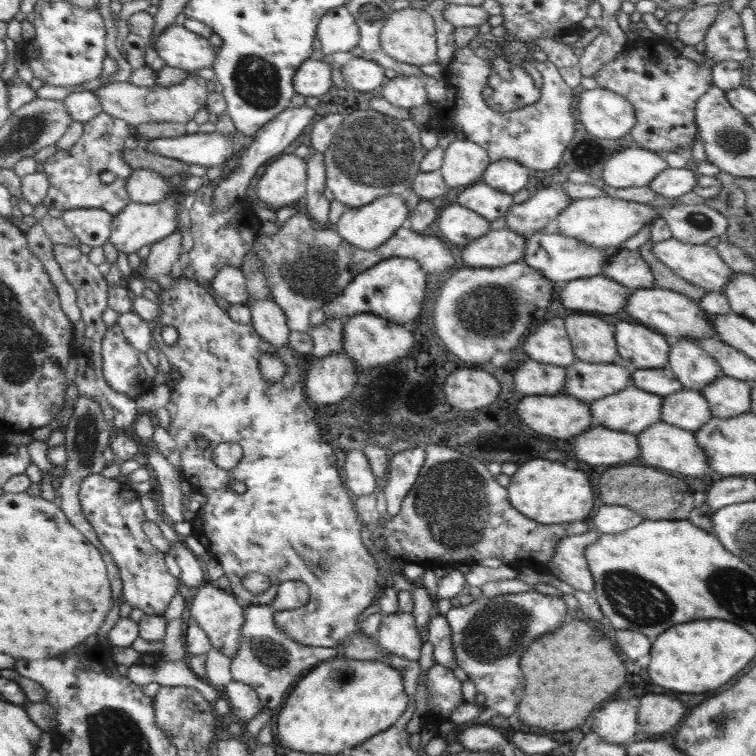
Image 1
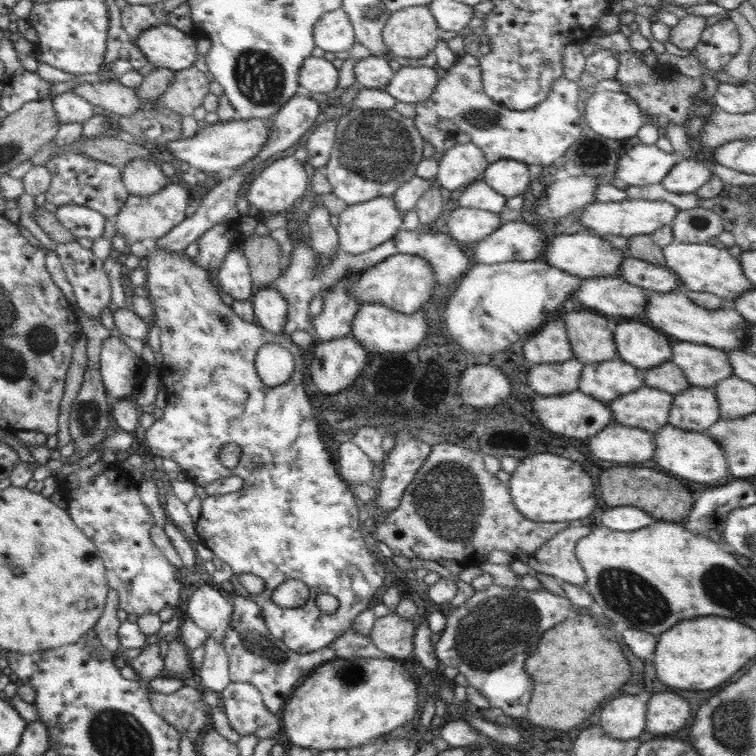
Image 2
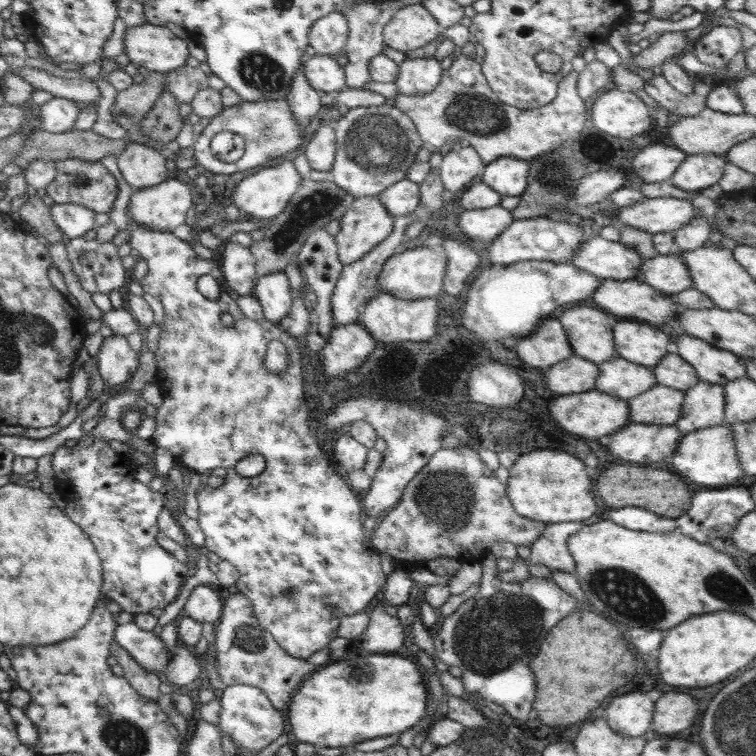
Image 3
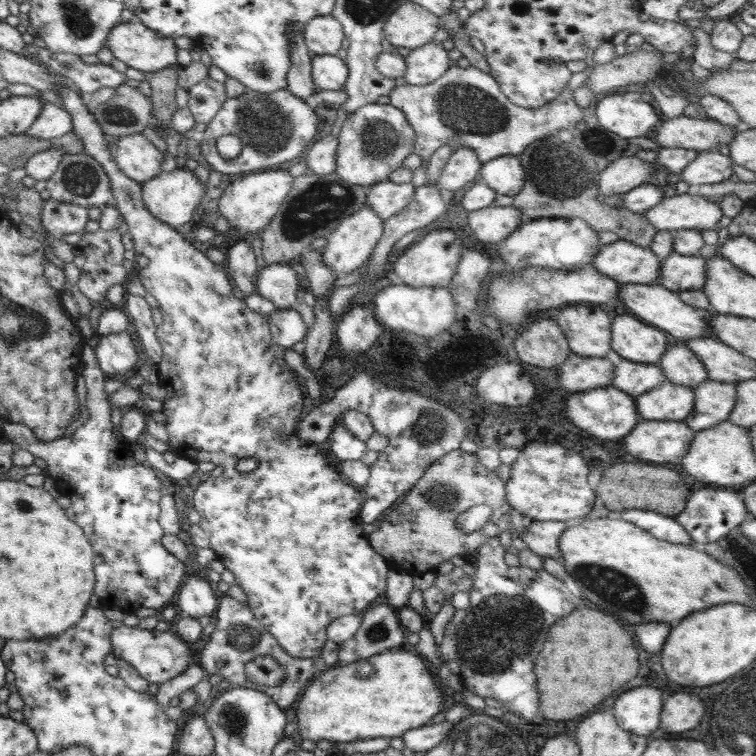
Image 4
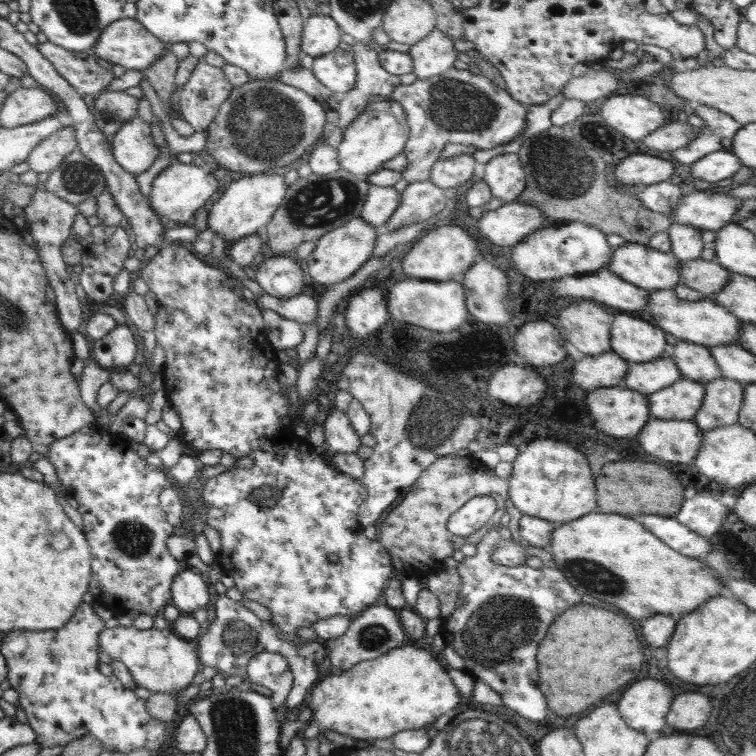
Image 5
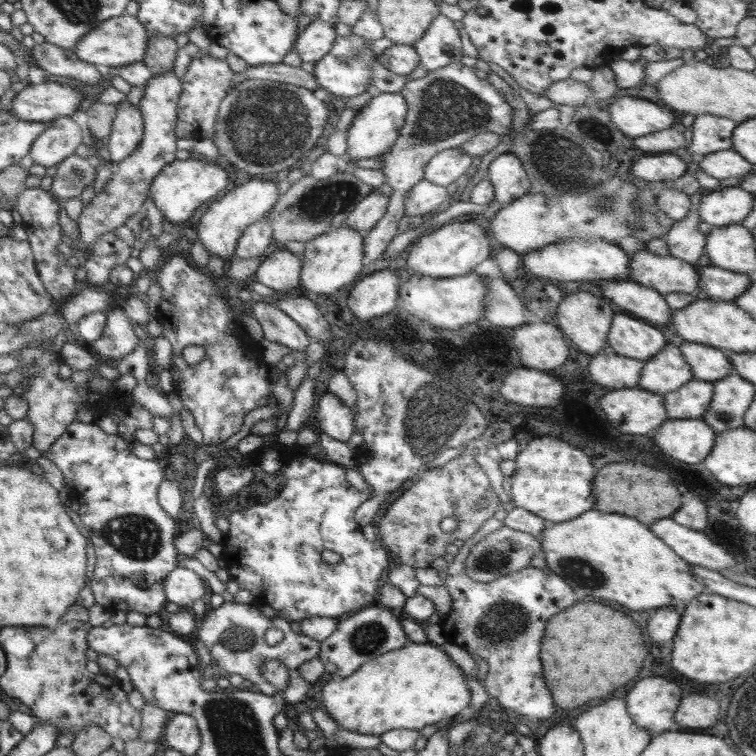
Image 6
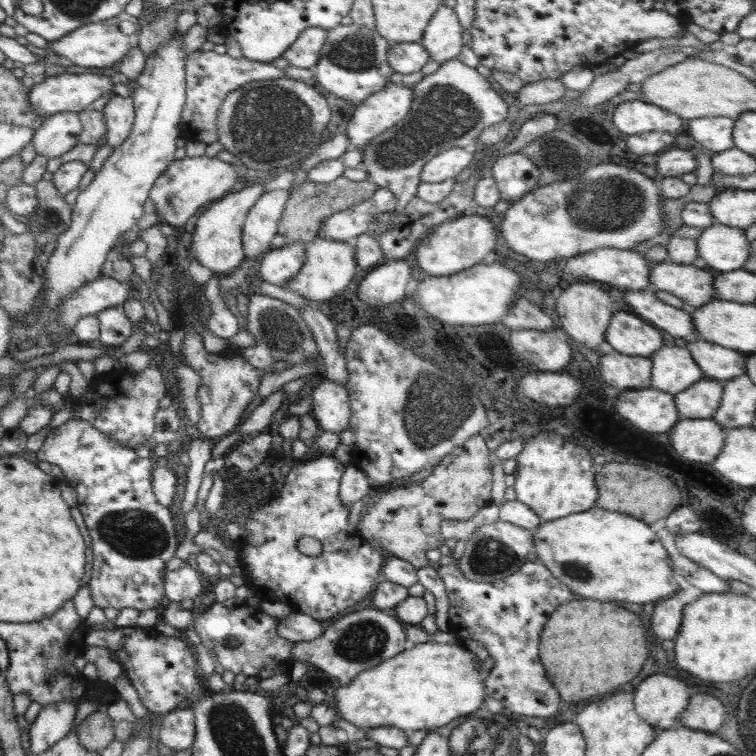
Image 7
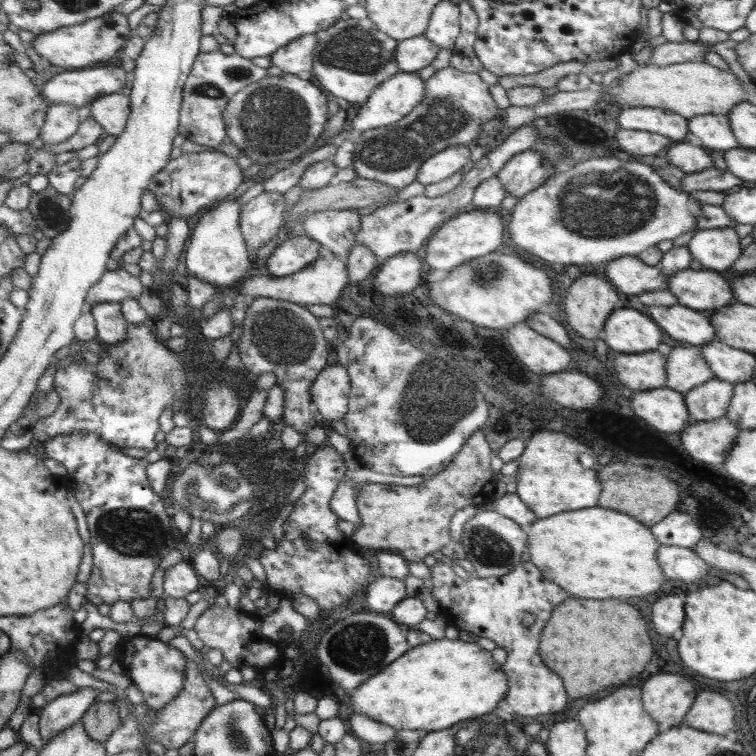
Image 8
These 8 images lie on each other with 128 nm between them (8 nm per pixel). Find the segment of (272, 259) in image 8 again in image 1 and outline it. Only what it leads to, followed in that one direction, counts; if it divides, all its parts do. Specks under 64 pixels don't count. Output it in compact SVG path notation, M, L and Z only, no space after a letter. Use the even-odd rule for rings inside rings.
M272 298L250 300L251 325L260 338L280 350L288 345L288 335L291 331L287 325L284 311Z

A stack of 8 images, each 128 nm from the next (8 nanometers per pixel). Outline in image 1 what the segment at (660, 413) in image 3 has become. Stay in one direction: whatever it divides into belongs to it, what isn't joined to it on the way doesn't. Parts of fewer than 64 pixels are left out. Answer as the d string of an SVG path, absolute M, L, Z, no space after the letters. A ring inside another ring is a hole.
M630 384L624 390L586 406L594 426L638 436L652 424L661 421L662 399L657 394Z

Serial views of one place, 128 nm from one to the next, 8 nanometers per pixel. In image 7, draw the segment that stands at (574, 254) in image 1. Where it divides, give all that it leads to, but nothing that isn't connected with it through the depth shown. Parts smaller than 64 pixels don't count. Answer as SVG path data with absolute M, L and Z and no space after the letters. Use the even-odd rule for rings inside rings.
M653 262L649 281L655 289L682 298L690 310L716 298L713 272L692 264Z

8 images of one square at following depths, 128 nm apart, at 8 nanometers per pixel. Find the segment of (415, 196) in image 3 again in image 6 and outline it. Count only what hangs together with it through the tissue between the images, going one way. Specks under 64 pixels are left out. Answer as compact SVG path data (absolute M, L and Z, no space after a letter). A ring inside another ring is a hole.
M374 189L368 193L348 215L345 226L367 234L388 212L389 197Z

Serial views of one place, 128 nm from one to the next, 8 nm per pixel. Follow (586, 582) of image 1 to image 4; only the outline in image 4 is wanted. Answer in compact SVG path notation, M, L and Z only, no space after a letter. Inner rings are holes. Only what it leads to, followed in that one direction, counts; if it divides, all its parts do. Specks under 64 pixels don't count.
M529 520L528 523L527 529L521 534L528 549L544 559L554 558L562 562L564 557L559 549L559 538L564 530L572 526L572 522Z

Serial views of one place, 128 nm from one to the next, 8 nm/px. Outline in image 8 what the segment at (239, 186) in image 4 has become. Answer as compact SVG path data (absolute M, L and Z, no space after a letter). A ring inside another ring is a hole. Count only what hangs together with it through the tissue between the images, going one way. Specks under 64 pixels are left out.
M221 201L208 208L207 212L195 224L186 251L186 268L188 273L215 288L227 291L248 276L253 253L240 234L239 222L242 205L232 201Z

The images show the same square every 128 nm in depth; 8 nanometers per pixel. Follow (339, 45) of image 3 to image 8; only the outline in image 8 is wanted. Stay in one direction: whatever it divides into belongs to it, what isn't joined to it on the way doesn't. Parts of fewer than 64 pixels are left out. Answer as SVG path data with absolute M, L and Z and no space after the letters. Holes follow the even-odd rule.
M305 34L296 40L281 46L274 54L270 55L272 65L284 71L284 74L302 74L312 71L313 50L316 46L316 35Z

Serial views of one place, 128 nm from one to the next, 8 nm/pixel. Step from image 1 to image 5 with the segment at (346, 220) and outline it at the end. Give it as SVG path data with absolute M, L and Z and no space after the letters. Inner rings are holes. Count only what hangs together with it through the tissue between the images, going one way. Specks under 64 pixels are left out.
M360 216L334 230L329 230L316 240L316 247L306 258L308 274L314 282L326 286L335 285L350 278L371 257L380 232L381 230L366 223Z

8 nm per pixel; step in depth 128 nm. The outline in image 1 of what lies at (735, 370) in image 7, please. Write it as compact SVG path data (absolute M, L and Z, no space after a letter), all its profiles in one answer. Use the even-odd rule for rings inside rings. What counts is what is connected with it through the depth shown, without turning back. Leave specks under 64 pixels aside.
M668 367L661 369L634 368L631 371L631 384L661 397L674 394L682 388L680 381Z

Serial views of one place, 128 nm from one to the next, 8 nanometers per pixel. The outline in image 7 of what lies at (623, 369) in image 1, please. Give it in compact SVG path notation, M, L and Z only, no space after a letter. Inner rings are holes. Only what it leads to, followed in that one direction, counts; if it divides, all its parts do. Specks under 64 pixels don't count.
M663 345L650 358L651 386L665 393L678 394L704 378L687 348Z

